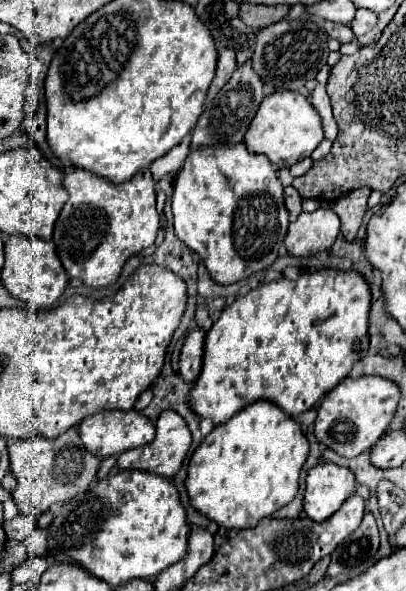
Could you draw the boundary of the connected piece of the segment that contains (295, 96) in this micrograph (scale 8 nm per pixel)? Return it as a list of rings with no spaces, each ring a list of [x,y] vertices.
[[[273,93],[267,95],[257,109],[247,135],[245,135],[245,145],[251,153],[259,153],[269,157],[271,165],[277,169],[291,167],[297,161],[309,157],[313,149],[323,141],[323,129],[321,129],[321,119],[313,105],[299,93]]]

